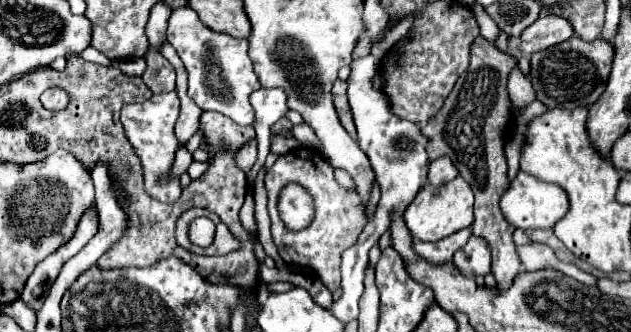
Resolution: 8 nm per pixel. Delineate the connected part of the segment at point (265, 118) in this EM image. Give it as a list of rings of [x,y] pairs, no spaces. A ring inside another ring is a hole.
[[[260,88],[258,92],[252,92],[250,96],[250,104],[256,110],[256,138],[258,138],[258,157],[247,174],[250,188],[253,189],[255,179],[259,171],[264,167],[266,156],[268,156],[268,148],[270,148],[270,126],[280,120],[286,112],[286,94],[282,92],[282,88]]]

